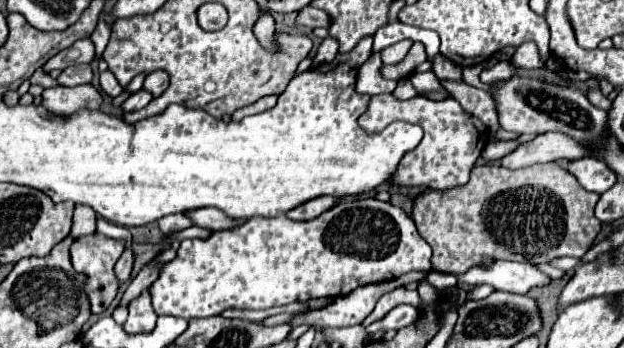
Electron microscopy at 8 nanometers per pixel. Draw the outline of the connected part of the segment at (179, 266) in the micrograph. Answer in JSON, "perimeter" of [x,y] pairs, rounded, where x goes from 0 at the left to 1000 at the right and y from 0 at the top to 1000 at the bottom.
{"perimeter":[[[553,572],[498,635],[450,624],[405,624],[373,664],[345,664],[332,687],[296,687],[284,739],[258,761],[255,796],[239,825],[252,905],[338,911],[361,888],[431,888],[502,853],[550,853],[575,819],[627,807],[659,779],[691,779],[691,710],[665,658],[662,629],[630,583],[604,572]]]}

